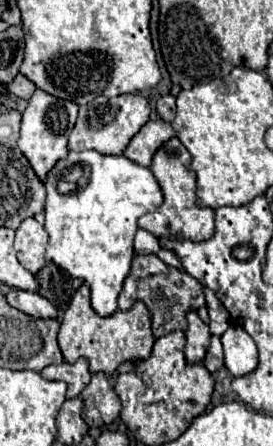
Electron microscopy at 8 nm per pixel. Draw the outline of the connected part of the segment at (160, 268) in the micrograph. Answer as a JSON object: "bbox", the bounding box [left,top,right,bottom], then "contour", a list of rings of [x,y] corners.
{"bbox":[119,253,207,337],"contour":[[[135,253],[133,263],[131,263],[131,271],[123,283],[123,291],[119,295],[119,309],[127,311],[131,309],[131,305],[141,299],[145,301],[145,305],[151,311],[153,317],[153,335],[155,337],[163,337],[167,333],[173,333],[177,329],[185,331],[187,329],[187,311],[191,309],[201,309],[207,305],[205,301],[205,293],[203,293],[203,285],[193,279],[189,273],[179,271],[175,267],[165,265],[157,255],[149,253],[149,255],[141,255]]]}

